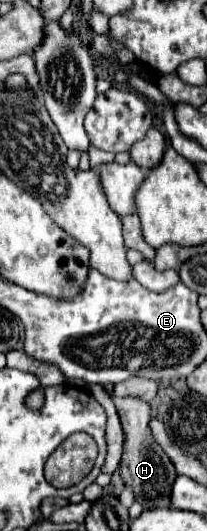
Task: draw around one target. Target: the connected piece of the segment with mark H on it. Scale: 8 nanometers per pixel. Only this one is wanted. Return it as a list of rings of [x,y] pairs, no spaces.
[[[114,397],[114,405],[118,409],[122,427],[124,427],[124,455],[120,463],[120,477],[126,487],[132,489],[134,499],[144,505],[144,509],[156,509],[164,507],[170,509],[170,495],[172,495],[172,485],[176,481],[176,469],[168,455],[162,451],[162,447],[152,439],[152,433],[148,431],[148,421],[150,421],[150,405],[146,401],[134,399],[134,397]]]

